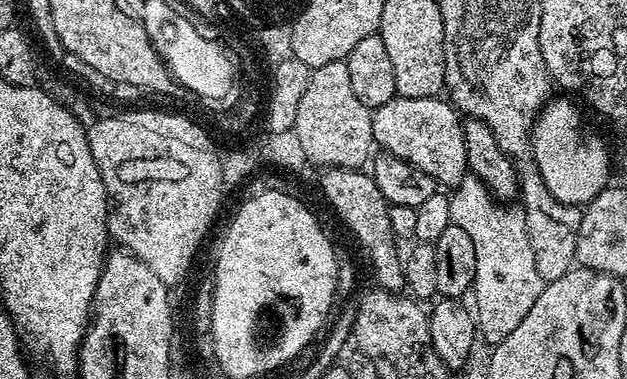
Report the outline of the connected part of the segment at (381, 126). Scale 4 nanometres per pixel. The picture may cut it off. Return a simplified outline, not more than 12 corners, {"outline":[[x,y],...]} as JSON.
{"outline":[[391,98],[372,113],[380,151],[440,187],[469,174],[460,111]]}

